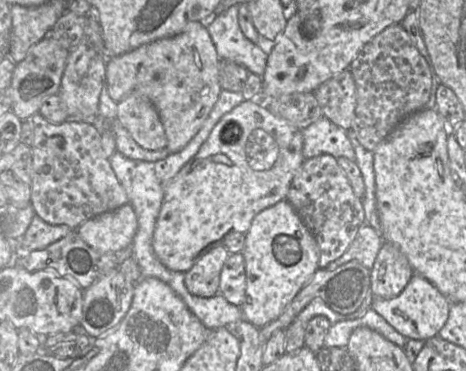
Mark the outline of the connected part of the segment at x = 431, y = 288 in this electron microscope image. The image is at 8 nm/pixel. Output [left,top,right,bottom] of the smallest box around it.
[370,275,450,340]

